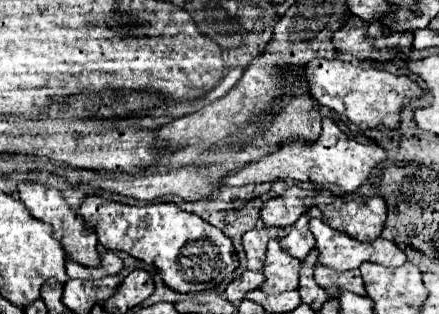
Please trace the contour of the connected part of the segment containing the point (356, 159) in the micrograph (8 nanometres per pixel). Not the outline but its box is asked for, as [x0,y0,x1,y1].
[222,118,386,194]

